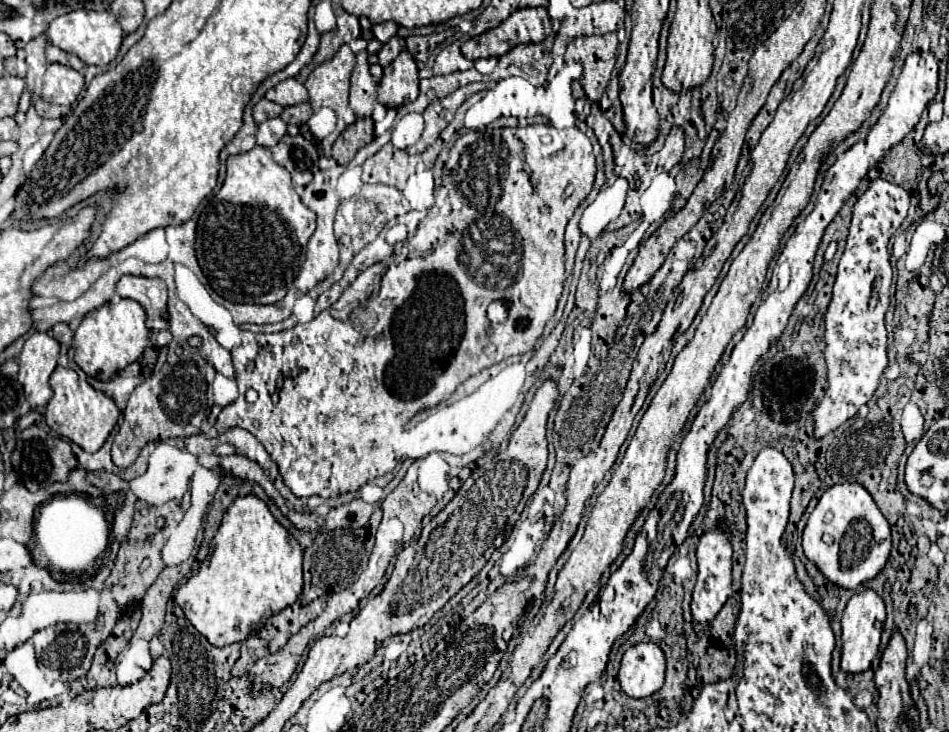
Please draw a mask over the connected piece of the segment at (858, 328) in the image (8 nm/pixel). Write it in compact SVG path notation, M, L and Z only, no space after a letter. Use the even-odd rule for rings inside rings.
M873 180L863 196L853 206L853 218L849 226L849 236L845 244L845 252L839 260L837 280L833 286L833 298L825 314L825 360L827 360L827 374L829 374L829 388L825 398L813 412L815 420L815 436L823 438L825 434L839 428L845 420L853 418L857 410L867 404L873 392L879 386L879 378L887 368L887 330L885 330L885 312L889 308L889 288L891 288L891 266L889 266L889 252L887 244L889 238L897 232L901 222L907 218L909 208L909 192L901 186L887 182L887 180Z

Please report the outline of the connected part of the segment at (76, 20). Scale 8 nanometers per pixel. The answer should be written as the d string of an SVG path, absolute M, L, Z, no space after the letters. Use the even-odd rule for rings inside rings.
M73 10L69 14L57 16L49 24L47 36L53 46L77 54L85 64L97 64L97 66L107 66L111 60L115 60L123 40L123 32L121 26L117 24L117 18L111 12L95 12L95 10Z

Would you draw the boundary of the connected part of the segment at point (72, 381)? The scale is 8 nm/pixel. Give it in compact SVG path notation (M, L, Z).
M57 366L49 378L49 384L55 394L45 410L47 426L57 434L69 438L71 442L79 444L85 452L97 452L115 428L121 414L119 408L113 404L113 400L109 400L109 396L97 392L89 382L79 380L77 372L71 368Z

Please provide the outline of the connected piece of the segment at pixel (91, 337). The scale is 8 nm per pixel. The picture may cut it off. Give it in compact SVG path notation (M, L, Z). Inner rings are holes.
M115 298L109 304L89 312L79 328L75 330L73 338L73 350L75 350L75 364L87 374L97 380L111 380L115 374L119 374L125 366L137 362L143 354L143 350L149 343L149 330L145 326L145 310L135 300L127 298Z

